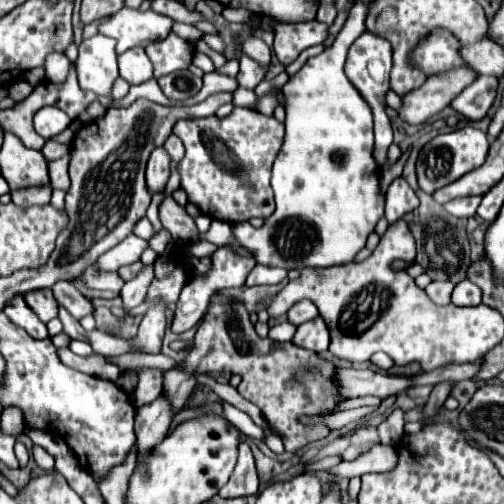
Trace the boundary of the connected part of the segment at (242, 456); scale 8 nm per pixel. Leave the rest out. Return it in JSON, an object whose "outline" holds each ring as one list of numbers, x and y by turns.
{"outline":[[241,441,237,467,235,467,231,479,225,483,225,487,219,489,219,495,225,499,227,497,245,497,245,495,257,493,257,489,259,489,259,477,257,477,257,469,255,469,255,459,253,459,249,445,245,441]]}

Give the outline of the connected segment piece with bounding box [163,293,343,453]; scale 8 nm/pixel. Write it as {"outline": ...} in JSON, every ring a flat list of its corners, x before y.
{"outline":[[215,293,215,295,211,297,211,303,209,303,209,307,207,307,207,313,205,313,205,317,203,317,203,321,201,321,201,325,199,325,199,329,197,329,193,347,189,349,189,353,187,353,187,357,185,357,185,361,183,361,181,365,183,365,181,369,171,369,171,371,163,373,163,397,167,397,167,401,169,401,171,409,175,409,175,413,183,409,187,397,191,395,191,391,193,391,193,387,195,387,195,383,197,383,195,377,193,377,195,373,213,373,213,371,217,371,217,373,237,373,237,375,241,375,241,379,243,379,243,381,239,383,239,387,237,387,239,393,241,393,247,401,255,403,255,405,261,409,261,413,263,413,263,417,267,419,269,427,273,429,273,433,277,433,277,435,281,437,281,441,283,441,283,445,285,445,285,451,291,451,291,453,295,453,295,451,307,447,309,443,315,443,315,441,325,439,325,437,329,435,329,431,331,431,331,429,329,429,327,425,323,425,323,423,317,423,317,425,303,425,303,423,299,421,303,415,307,415,307,417,331,415,331,413,335,413,337,405,343,403,343,399,341,399,341,395,339,395,339,387,337,387,337,383,333,381,333,379,335,379,335,375,333,375,333,373,335,373,335,365,333,365,331,361,323,359,323,357,321,357,319,353,315,353,315,351,297,347,297,345,291,343,291,341,287,341,285,345,275,345,269,337,261,339,261,337,255,333,255,327,253,327,253,323,249,321,249,313,247,313,247,309,243,307,243,303,237,301,237,299,219,295,219,293]]}

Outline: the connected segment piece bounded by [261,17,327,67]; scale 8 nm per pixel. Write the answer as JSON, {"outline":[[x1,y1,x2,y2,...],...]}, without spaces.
{"outline":[[261,17,275,27,275,45,273,51,279,61,287,67,293,63,299,53,311,45,319,45,327,39,327,25,319,21,305,21,305,23,275,23,269,17]]}

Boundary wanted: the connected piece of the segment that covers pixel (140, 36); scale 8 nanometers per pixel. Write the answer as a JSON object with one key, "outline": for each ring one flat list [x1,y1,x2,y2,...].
{"outline":[[123,7,121,11,107,17,107,21,99,27,99,33,113,37,117,41,117,53,123,53,131,47,147,47,149,43,165,39,171,31,171,25,171,17,151,9,139,11]]}

